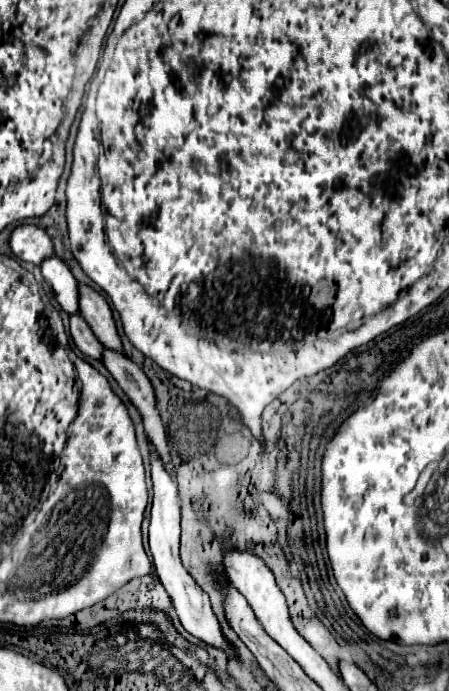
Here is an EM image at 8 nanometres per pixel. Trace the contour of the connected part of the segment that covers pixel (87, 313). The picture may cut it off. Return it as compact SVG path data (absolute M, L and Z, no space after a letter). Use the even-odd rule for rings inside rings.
M84 283L78 285L78 293L80 293L80 313L94 331L94 335L98 337L98 341L110 349L122 351L120 337L116 333L116 325L112 319L112 311L106 299Z

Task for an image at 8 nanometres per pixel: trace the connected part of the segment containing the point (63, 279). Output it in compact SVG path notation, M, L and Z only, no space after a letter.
M48 257L40 263L40 271L44 281L54 291L56 301L66 313L78 311L78 293L76 293L76 279L70 269L58 257Z

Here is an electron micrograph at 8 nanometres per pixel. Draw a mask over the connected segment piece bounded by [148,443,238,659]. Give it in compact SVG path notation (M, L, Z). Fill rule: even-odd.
M148 443L148 451L150 451L150 477L152 477L152 513L150 513L150 551L154 557L154 567L158 573L160 583L164 585L166 593L170 595L174 609L180 617L182 627L192 633L196 639L200 639L202 643L224 651L228 657L238 659L236 647L224 637L222 627L210 607L210 599L208 595L194 583L194 579L188 575L188 571L182 567L180 563L180 555L178 555L178 545L180 545L180 499L178 499L178 489L174 479L170 477L170 473L164 469L164 463L160 461L160 455L156 453L156 449L152 447L152 443Z

